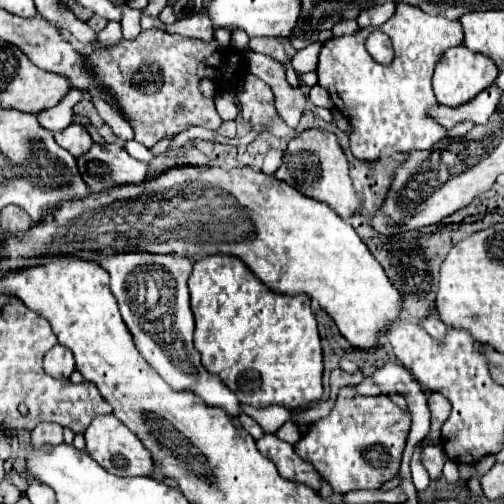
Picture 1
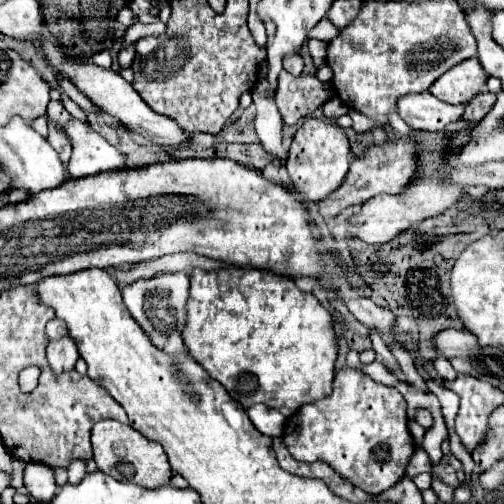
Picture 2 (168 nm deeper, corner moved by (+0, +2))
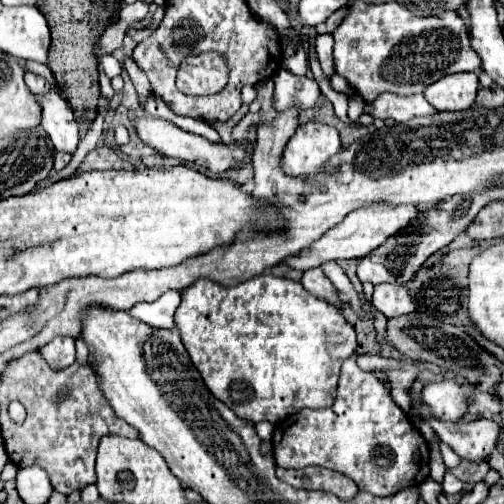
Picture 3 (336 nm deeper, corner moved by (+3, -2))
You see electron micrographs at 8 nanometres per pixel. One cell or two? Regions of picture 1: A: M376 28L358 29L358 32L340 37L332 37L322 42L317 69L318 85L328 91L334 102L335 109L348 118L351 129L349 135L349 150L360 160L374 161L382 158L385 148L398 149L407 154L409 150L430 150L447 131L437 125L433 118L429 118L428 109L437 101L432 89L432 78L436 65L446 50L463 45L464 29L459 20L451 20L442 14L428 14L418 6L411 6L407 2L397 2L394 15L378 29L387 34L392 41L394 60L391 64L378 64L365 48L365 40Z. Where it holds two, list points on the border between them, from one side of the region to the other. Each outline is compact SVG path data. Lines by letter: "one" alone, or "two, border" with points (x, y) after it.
A: one

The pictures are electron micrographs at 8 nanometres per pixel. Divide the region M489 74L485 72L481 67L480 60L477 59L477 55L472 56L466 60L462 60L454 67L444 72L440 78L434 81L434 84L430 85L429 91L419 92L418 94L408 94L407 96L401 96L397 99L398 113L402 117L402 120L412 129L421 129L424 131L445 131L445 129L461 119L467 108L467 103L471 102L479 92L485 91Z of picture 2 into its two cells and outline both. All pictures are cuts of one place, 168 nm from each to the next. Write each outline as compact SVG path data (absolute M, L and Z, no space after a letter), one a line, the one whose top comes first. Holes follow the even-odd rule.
M475 55L444 72L430 85L429 92L448 104L469 103L479 92L486 90L488 78L489 74Z
M427 91L401 96L397 108L402 120L412 129L445 131L461 119L467 103L448 104Z

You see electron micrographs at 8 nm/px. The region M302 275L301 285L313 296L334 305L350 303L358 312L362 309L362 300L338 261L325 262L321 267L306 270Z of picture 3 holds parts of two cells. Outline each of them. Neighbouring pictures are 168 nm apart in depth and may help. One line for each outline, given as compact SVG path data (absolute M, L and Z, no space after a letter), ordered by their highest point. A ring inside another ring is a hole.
M338 261L325 262L321 264L320 268L325 273L325 276L329 278L329 281L333 283L333 286L337 288L343 302L350 303L352 308L359 312L362 309L362 300L359 298L358 293L353 288L353 284Z
M320 267L306 270L302 275L301 285L303 285L303 288L305 288L307 292L313 294L313 296L329 301L330 304L340 306L344 304L337 288L333 286L333 283L329 281L329 278L325 276L325 273L323 273Z

